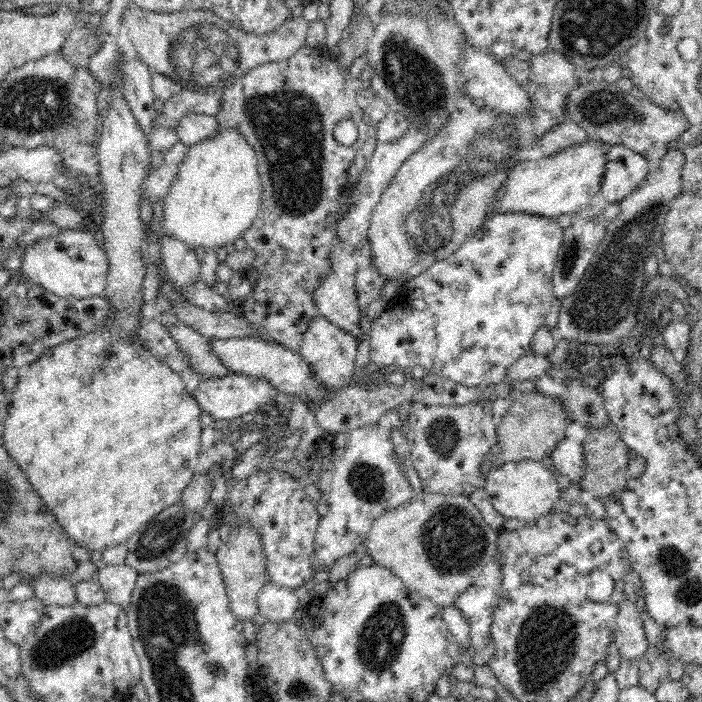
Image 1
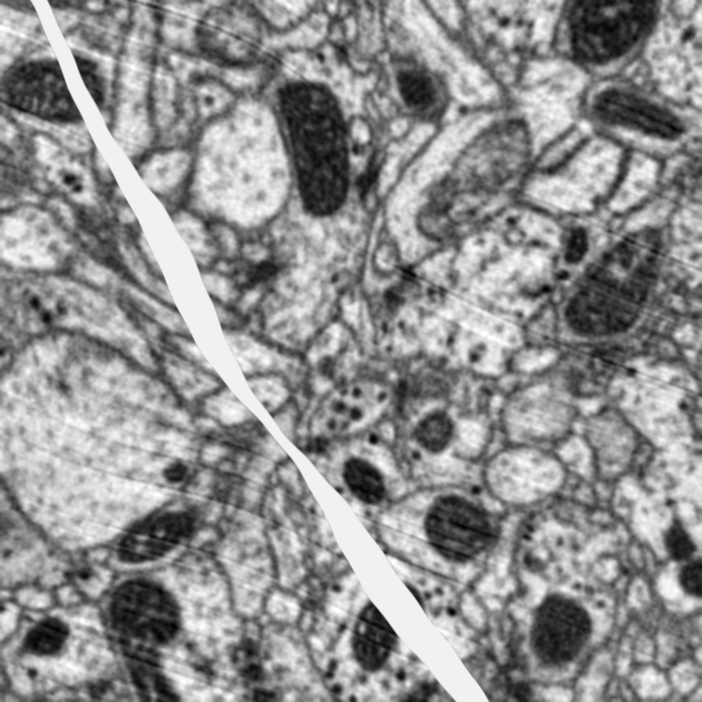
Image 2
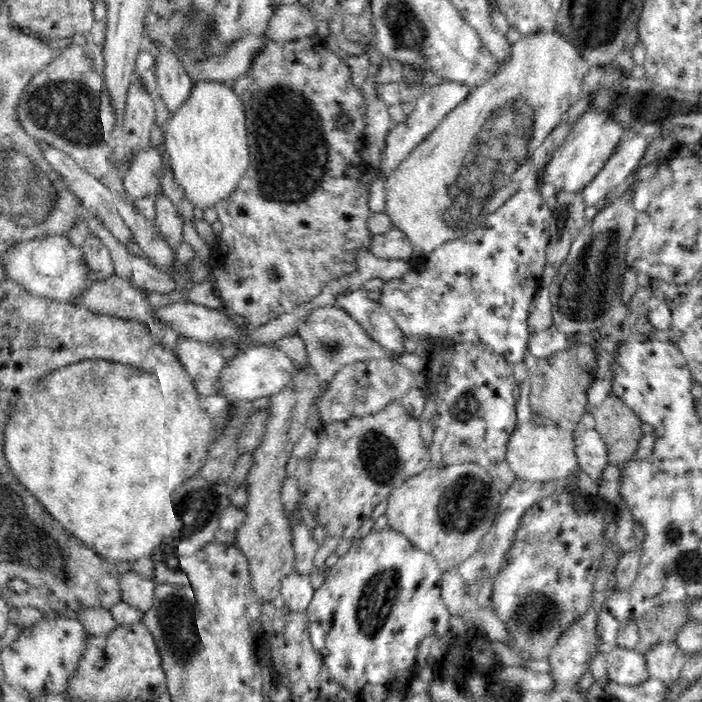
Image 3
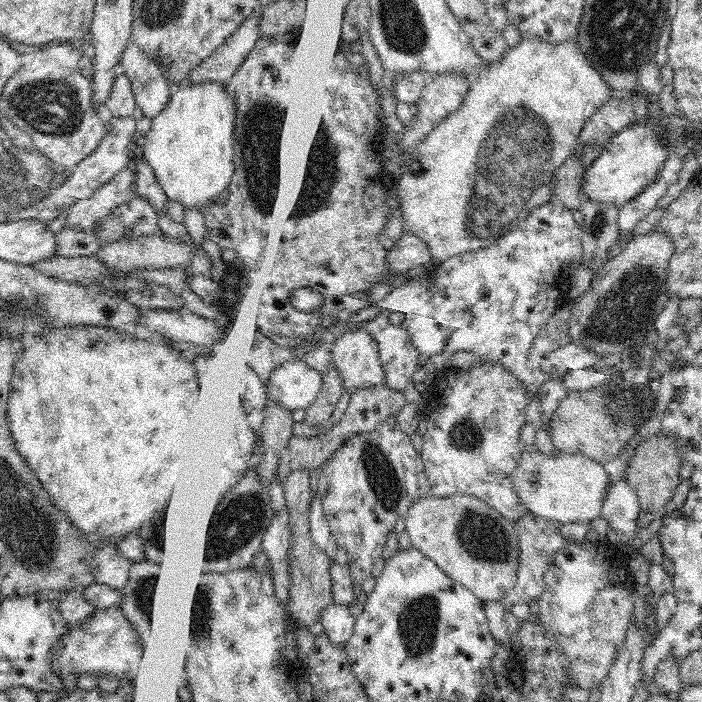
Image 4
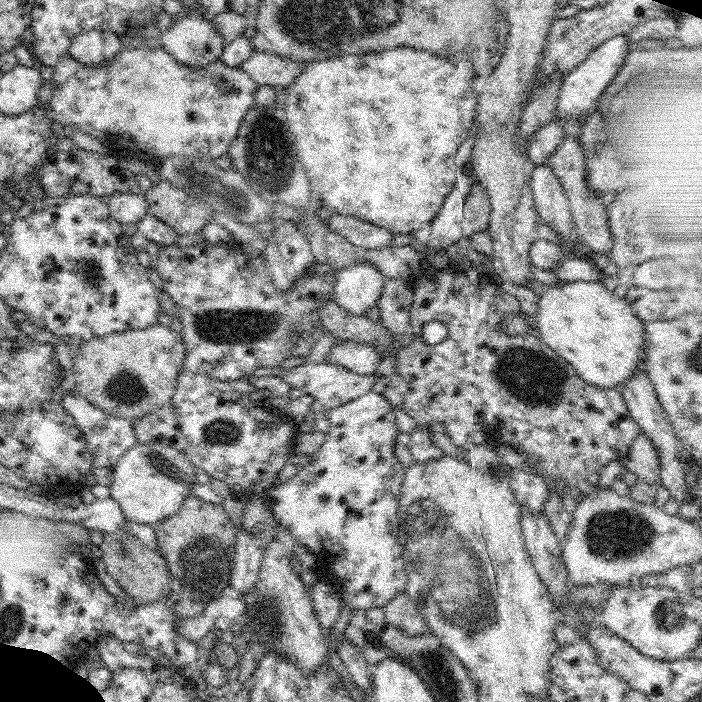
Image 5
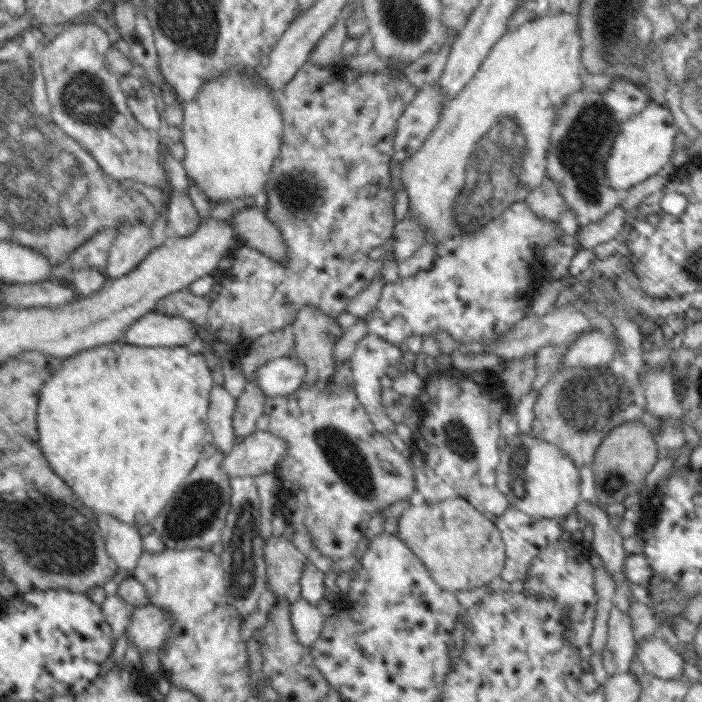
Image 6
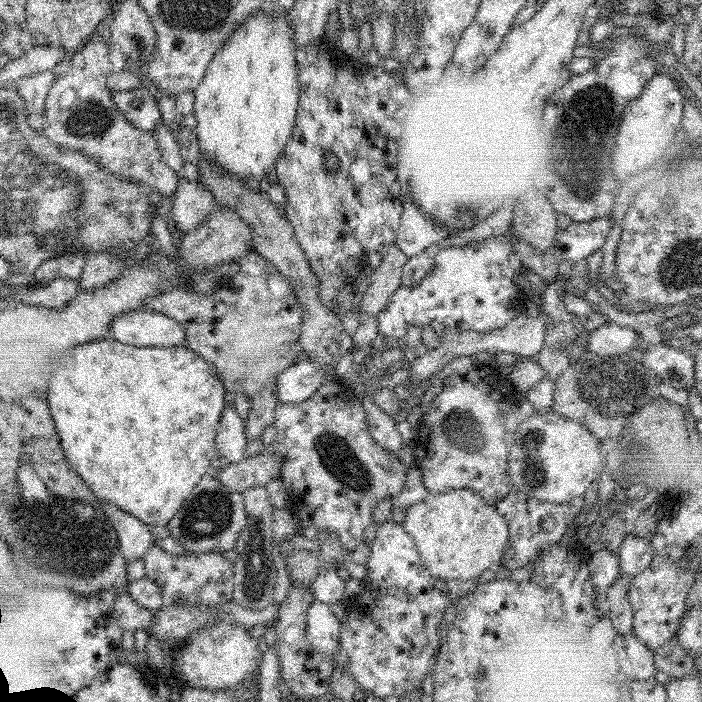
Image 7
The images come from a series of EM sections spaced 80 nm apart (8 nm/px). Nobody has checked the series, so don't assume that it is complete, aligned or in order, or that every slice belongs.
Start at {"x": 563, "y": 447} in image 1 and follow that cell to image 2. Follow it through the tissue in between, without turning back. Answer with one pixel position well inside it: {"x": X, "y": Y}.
{"x": 573, "y": 450}

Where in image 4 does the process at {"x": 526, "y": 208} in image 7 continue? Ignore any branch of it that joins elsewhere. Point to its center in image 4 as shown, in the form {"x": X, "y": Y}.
{"x": 569, "y": 178}

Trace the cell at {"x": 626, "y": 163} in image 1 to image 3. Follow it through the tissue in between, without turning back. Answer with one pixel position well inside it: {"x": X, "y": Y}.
{"x": 629, "y": 152}

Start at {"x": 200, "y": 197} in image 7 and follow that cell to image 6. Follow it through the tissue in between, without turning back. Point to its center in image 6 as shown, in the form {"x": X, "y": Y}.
{"x": 182, "y": 219}

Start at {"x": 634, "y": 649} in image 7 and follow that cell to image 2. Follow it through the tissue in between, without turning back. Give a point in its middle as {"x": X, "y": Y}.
{"x": 685, "y": 675}

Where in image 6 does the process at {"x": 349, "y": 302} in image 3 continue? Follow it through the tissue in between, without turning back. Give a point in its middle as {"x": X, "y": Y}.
{"x": 373, "y": 357}

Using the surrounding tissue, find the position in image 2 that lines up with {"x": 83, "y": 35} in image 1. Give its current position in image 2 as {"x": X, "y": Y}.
{"x": 95, "y": 16}

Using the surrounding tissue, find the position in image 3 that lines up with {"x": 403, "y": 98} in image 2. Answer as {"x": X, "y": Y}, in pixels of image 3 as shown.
{"x": 402, "y": 86}

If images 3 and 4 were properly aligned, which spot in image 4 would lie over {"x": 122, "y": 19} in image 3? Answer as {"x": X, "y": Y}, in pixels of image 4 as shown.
{"x": 104, "y": 46}

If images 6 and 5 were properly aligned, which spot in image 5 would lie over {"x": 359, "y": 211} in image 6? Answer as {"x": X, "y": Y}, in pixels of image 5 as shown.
{"x": 481, "y": 410}

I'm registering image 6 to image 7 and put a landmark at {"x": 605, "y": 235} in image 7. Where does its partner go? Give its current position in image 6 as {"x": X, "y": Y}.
{"x": 614, "y": 232}

